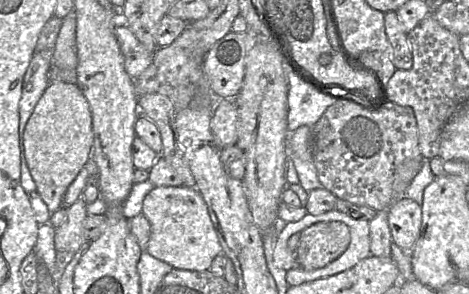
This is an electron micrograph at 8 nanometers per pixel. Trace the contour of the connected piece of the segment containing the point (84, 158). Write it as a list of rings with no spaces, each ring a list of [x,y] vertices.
[[[51,81],[36,104],[24,131],[25,158],[37,191],[50,213],[63,206],[63,197],[79,172],[87,166],[93,146],[92,113],[87,99],[76,82]]]

